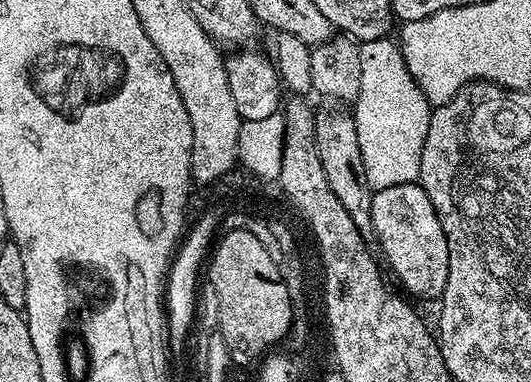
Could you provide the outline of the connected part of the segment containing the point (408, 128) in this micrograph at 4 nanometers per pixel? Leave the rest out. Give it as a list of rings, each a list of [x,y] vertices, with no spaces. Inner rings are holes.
[[[390,36],[359,45],[361,55],[361,91],[357,102],[357,128],[365,179],[372,191],[393,187],[397,183],[418,182],[421,151],[433,107],[413,79],[403,58],[403,50]]]

